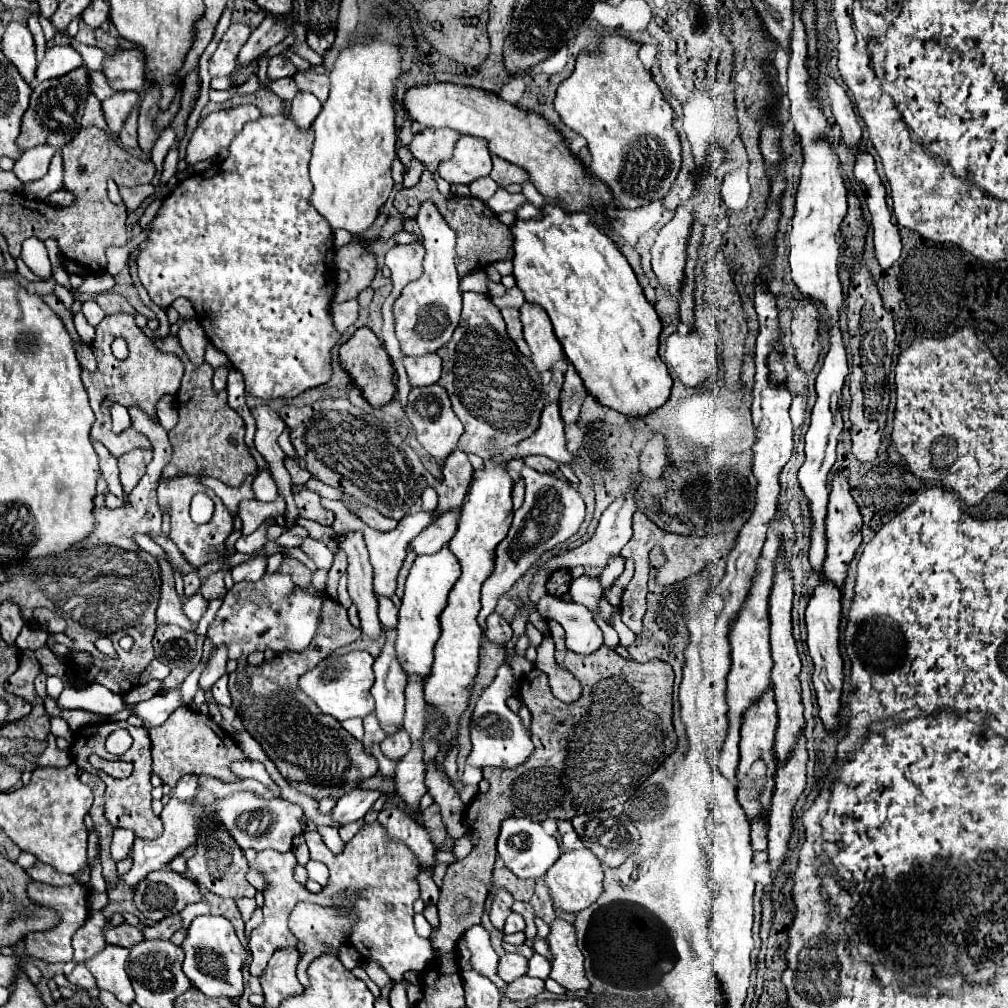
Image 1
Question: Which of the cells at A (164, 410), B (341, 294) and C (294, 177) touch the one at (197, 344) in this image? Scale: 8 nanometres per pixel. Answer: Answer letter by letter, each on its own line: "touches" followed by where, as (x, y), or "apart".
A: apart
B: apart
C: touches (203, 328)

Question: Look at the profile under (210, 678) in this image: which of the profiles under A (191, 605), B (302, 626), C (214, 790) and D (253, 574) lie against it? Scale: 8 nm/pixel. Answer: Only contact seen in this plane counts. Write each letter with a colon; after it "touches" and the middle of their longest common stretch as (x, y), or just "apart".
A: apart
B: touches (206, 666)
C: apart
D: apart

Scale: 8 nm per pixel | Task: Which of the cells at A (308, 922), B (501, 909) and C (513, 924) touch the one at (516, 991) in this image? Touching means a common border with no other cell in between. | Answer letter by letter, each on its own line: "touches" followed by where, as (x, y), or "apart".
A: apart
B: apart
C: apart

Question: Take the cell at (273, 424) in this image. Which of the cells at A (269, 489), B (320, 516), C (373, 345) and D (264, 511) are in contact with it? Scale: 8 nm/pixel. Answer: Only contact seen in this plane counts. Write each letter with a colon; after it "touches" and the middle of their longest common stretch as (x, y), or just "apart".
A: touches (274, 483)
B: touches (295, 506)
C: apart
D: touches (285, 504)

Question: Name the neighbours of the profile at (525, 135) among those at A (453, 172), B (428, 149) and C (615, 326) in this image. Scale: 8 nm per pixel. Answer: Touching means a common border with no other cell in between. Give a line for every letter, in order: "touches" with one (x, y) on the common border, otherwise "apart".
A: touches (481, 138)
B: touches (444, 127)
C: touches (565, 209)

